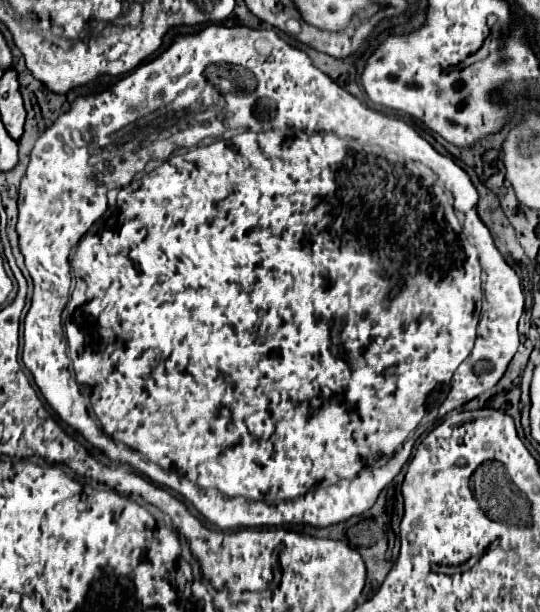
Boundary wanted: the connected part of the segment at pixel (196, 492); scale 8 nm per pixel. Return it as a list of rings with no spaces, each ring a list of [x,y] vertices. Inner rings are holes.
[[[210,24],[210,26],[206,26],[202,32],[198,32],[198,34],[188,34],[188,36],[176,36],[174,38],[174,42],[170,44],[170,48],[168,50],[164,50],[160,56],[156,56],[154,60],[150,60],[150,62],[146,62],[146,64],[140,64],[134,72],[130,72],[130,74],[126,74],[126,76],[122,76],[116,84],[112,84],[112,86],[108,86],[104,92],[100,92],[100,94],[92,94],[92,96],[80,96],[80,98],[76,98],[74,100],[74,104],[72,104],[72,108],[66,112],[66,114],[62,114],[38,140],[36,140],[36,144],[34,144],[34,148],[32,148],[32,154],[30,154],[30,164],[28,164],[28,170],[26,170],[26,174],[24,174],[24,178],[22,178],[22,184],[20,184],[20,190],[18,190],[18,210],[20,210],[20,214],[18,214],[18,224],[16,224],[16,230],[18,230],[18,238],[20,238],[20,250],[22,250],[22,254],[24,254],[24,260],[26,260],[26,268],[28,268],[28,272],[30,272],[30,276],[32,276],[32,280],[34,280],[34,298],[32,298],[32,306],[30,306],[30,310],[28,310],[28,314],[26,314],[26,320],[24,320],[24,347],[22,350],[22,360],[24,362],[24,366],[30,370],[30,374],[34,376],[34,382],[38,384],[38,389],[41,392],[42,396],[44,396],[45,401],[52,406],[52,410],[60,416],[60,420],[62,422],[66,422],[68,426],[72,426],[72,428],[76,428],[92,446],[96,446],[96,448],[100,448],[110,460],[114,460],[114,462],[124,462],[124,464],[130,464],[134,470],[152,482],[156,482],[156,484],[160,484],[160,486],[166,486],[166,488],[170,488],[170,490],[174,490],[174,492],[178,492],[178,494],[182,494],[188,502],[192,502],[192,506],[208,520],[208,522],[212,522],[212,524],[216,524],[218,528],[222,528],[222,530],[226,530],[226,528],[256,528],[256,526],[282,526],[282,524],[308,524],[308,526],[312,526],[312,528],[326,528],[326,526],[332,526],[332,524],[338,524],[338,522],[346,522],[348,518],[352,518],[352,516],[360,516],[362,512],[366,512],[366,510],[370,510],[372,508],[372,504],[376,502],[376,498],[378,498],[378,494],[380,494],[380,490],[388,484],[388,482],[392,482],[394,480],[394,476],[402,470],[402,466],[408,462],[408,458],[410,458],[410,454],[413,453],[415,440],[410,439],[406,441],[408,438],[408,434],[420,424],[420,420],[430,412],[430,408],[434,406],[434,404],[442,404],[440,406],[440,416],[444,416],[446,412],[450,412],[450,410],[454,410],[454,408],[460,408],[460,406],[464,406],[466,402],[470,402],[472,398],[476,398],[476,396],[480,396],[482,392],[486,392],[488,388],[492,388],[492,386],[496,386],[498,384],[498,380],[504,376],[504,372],[506,372],[506,368],[508,368],[508,364],[510,364],[510,360],[514,358],[514,354],[516,354],[516,350],[518,350],[518,346],[520,346],[520,336],[518,336],[518,330],[516,330],[516,326],[518,326],[518,320],[520,320],[520,316],[522,316],[522,312],[524,312],[524,294],[522,294],[522,288],[520,288],[520,278],[518,278],[518,274],[506,264],[506,260],[502,258],[502,254],[498,252],[498,248],[494,246],[494,238],[492,238],[492,234],[488,232],[488,228],[482,224],[482,220],[478,218],[478,212],[476,212],[476,202],[478,202],[478,192],[476,192],[476,188],[470,184],[470,178],[468,178],[468,174],[452,160],[452,158],[448,158],[448,156],[442,156],[442,154],[438,154],[410,124],[406,124],[404,120],[398,120],[396,118],[395,113],[390,114],[390,108],[388,106],[382,106],[382,104],[376,104],[372,101],[366,101],[367,95],[362,86],[359,85],[356,81],[353,82],[353,90],[357,88],[357,95],[352,96],[352,94],[344,87],[339,85],[337,82],[332,82],[324,72],[320,72],[314,64],[312,64],[312,60],[308,58],[308,54],[306,52],[302,52],[300,48],[296,48],[296,46],[290,46],[288,42],[284,42],[274,30],[252,30],[252,28],[246,28],[246,26],[232,26],[232,28],[228,28],[228,26],[220,26],[220,24]],[[232,128],[246,128],[246,132],[240,132],[238,136],[234,136],[232,140],[218,140],[218,142],[212,142],[212,144],[208,144],[208,146],[196,146],[196,144],[200,144],[206,136],[210,136],[210,130],[212,130],[212,134],[214,136],[220,136],[220,134],[224,134],[226,130],[232,130]],[[178,148],[192,148],[192,150],[188,150],[186,154],[172,154],[174,150],[178,150]],[[150,160],[164,160],[158,168],[154,168],[152,172],[148,172],[148,174],[144,174],[140,180],[132,180],[132,176],[134,174],[138,174],[138,172],[142,172],[142,168],[150,162]],[[120,184],[122,186],[126,186],[126,188],[122,188],[120,192],[118,192],[118,198],[116,198],[116,204],[114,204],[114,208],[106,208],[106,192],[108,190],[112,190],[112,188],[120,188]],[[444,186],[446,186],[446,190],[450,190],[452,192],[452,196],[454,196],[454,208],[458,210],[458,212],[464,212],[464,224],[460,226],[460,222],[458,222],[458,218],[456,218],[456,214],[454,214],[454,208],[452,208],[452,202],[448,202],[450,200],[450,196],[448,196],[448,192],[444,190]],[[408,242],[410,242],[410,246],[414,248],[414,268],[406,268],[406,248],[408,248]],[[382,456],[392,456],[388,462],[386,462],[386,468],[366,468],[366,466],[370,466],[372,462],[376,462],[378,458],[382,458]]]

